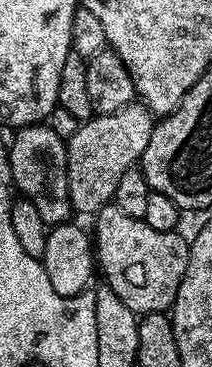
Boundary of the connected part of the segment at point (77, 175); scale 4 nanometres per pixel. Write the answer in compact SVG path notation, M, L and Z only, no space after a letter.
M135 100L116 112L95 114L79 125L78 131L66 142L66 171L71 207L82 214L97 215L113 199L116 184L125 170L141 159L156 125L155 115Z

